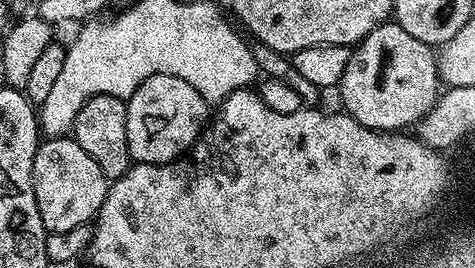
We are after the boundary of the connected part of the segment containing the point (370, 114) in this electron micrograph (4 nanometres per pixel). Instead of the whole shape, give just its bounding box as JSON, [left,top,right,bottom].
[338,22,442,132]

